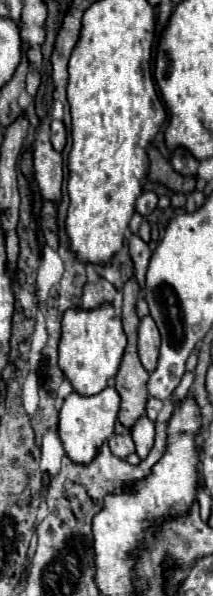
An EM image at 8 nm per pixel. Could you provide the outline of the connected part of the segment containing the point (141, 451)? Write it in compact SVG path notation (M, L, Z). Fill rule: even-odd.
M141 416L133 428L131 428L131 436L135 440L135 446L137 446L137 454L139 458L145 458L153 446L153 436L155 436L155 428L153 428L153 422L147 418L147 416Z

